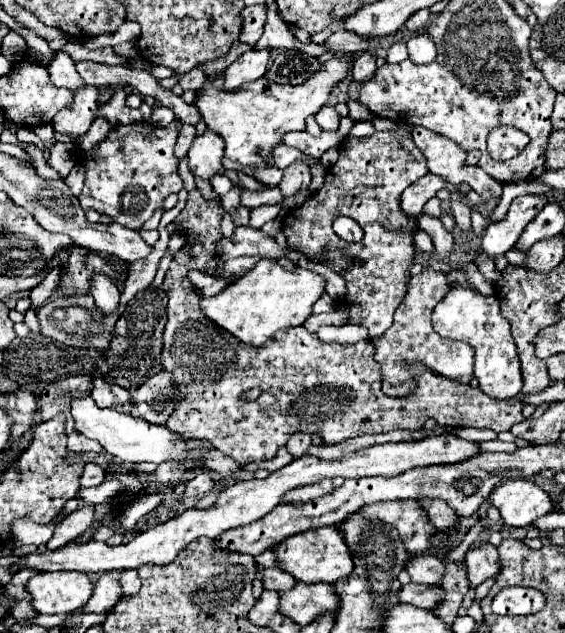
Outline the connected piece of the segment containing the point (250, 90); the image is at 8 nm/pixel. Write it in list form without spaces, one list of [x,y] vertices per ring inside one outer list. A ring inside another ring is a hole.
[[[355,55],[329,59],[323,63],[323,69],[315,73],[315,77],[309,77],[309,81],[303,81],[301,85],[277,85],[261,77],[239,87],[237,91],[223,91],[223,75],[215,75],[217,79],[207,79],[199,89],[195,107],[199,109],[207,127],[223,137],[225,157],[263,169],[271,165],[271,149],[281,143],[281,137],[287,131],[303,131],[305,117],[317,113],[327,103],[333,87],[347,77],[353,61]]]

